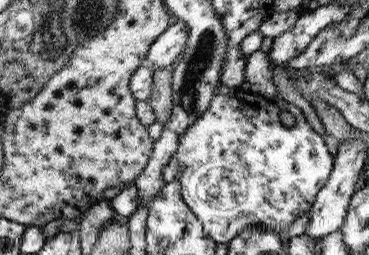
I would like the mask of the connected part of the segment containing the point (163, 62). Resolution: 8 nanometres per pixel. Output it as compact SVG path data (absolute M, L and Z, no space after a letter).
M182 20L168 26L150 45L146 65L154 68L169 68L178 62L188 41L188 26Z

